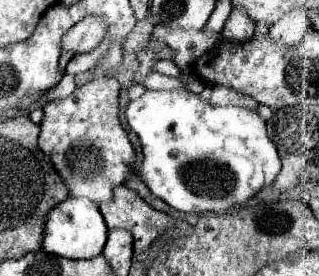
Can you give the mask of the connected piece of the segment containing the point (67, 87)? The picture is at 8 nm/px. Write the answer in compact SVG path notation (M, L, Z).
M64 74L64 78L54 86L54 90L50 90L50 92L46 92L46 96L44 96L44 100L58 100L58 98L66 98L66 96L70 96L72 92L74 92L74 88L76 88L76 84L74 84L74 76L70 76L70 74Z

